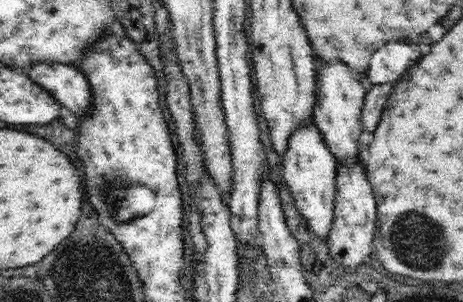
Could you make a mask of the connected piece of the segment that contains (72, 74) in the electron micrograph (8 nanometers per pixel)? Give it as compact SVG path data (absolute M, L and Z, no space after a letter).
M41 61L31 69L31 79L45 87L71 115L81 117L90 110L91 86L87 76L77 68L64 63Z

